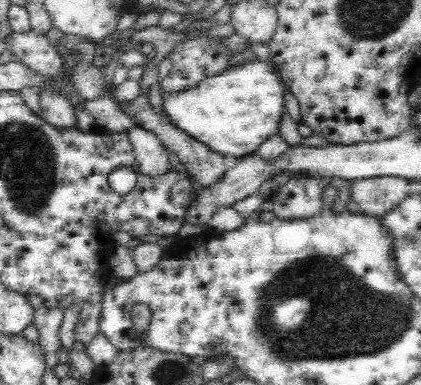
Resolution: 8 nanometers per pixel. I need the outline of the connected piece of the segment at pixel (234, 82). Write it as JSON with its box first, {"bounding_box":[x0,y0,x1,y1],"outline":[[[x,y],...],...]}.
{"bounding_box":[162,58,287,161],"outline":[[[251,58],[245,63],[233,66],[216,76],[202,79],[195,89],[187,89],[181,93],[163,95],[162,107],[175,126],[187,135],[208,145],[213,151],[236,161],[243,156],[254,155],[258,147],[271,136],[278,135],[282,115],[287,114],[285,108],[285,84],[280,74],[265,61]]]}

